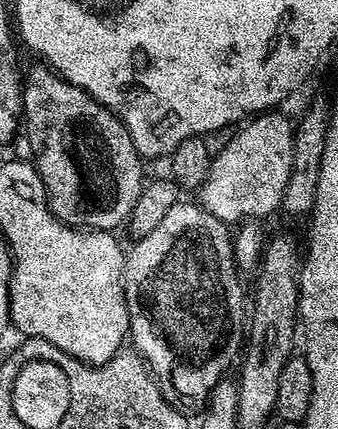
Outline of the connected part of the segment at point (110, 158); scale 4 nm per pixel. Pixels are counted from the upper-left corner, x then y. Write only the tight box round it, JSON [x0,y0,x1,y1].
[21,63,143,231]

